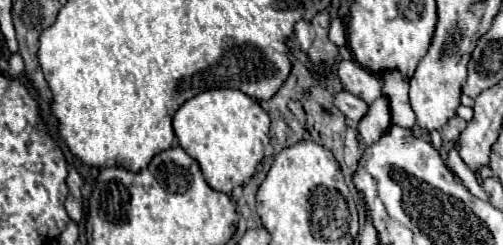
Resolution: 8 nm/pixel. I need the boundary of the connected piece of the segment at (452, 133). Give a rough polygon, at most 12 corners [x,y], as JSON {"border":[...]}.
{"border":[[453,118],[439,130],[443,142],[455,142],[465,130],[463,118]]}

